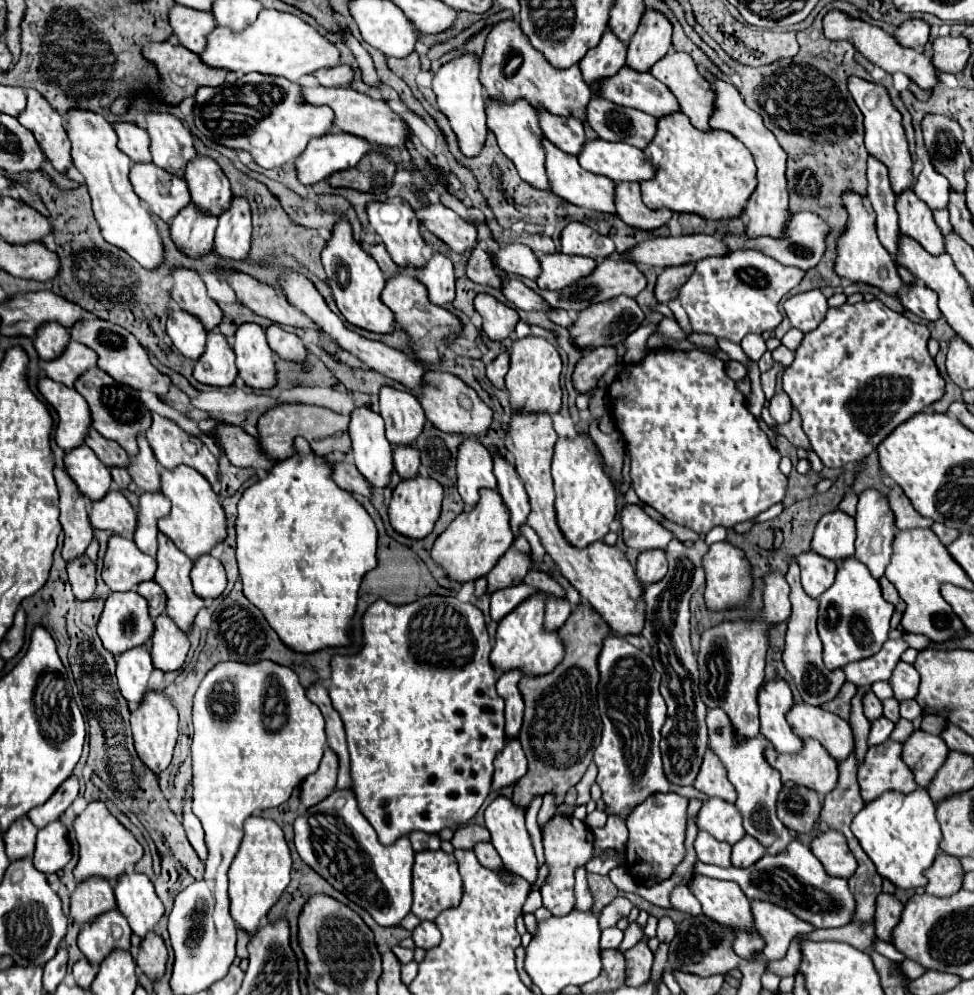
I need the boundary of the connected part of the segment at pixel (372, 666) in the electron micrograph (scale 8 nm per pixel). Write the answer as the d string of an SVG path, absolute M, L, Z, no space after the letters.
M425 595L419 601L407 603L407 605L391 605L385 599L377 599L371 603L361 619L363 625L363 647L355 655L335 655L331 659L331 683L329 683L329 697L333 701L333 707L341 715L341 721L345 725L347 733L347 745L351 753L351 779L353 779L353 791L357 795L357 803L361 813L367 817L367 821L373 825L373 829L379 835L379 841L383 845L395 843L399 837L409 835L411 831L425 831L425 833L439 833L445 827L463 825L467 823L483 805L491 791L493 781L493 759L497 751L505 745L505 721L503 721L503 707L505 701L499 697L495 683L497 683L497 671L489 661L491 653L491 641L485 625L483 613L471 605L457 601L457 597L445 597L445 595Z

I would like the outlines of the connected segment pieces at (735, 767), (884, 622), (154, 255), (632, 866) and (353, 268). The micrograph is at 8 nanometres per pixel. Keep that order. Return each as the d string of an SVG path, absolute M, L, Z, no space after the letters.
M707 709L707 727L709 727L709 747L725 765L729 781L737 791L735 805L743 815L745 831L757 837L757 841L765 845L767 853L779 853L793 837L789 835L789 829L785 829L785 825L781 825L781 821L775 815L775 803L779 791L783 789L783 783L777 769L773 769L765 761L765 751L771 743L763 735L739 739L729 715L723 709Z
M847 557L837 567L835 583L819 597L819 637L823 641L823 661L829 669L845 667L851 661L859 661L875 655L889 639L889 619L893 605L883 599L879 581L861 565L855 557Z
M69 109L65 113L65 123L65 131L71 141L73 163L85 177L85 185L93 201L93 213L105 241L125 249L143 267L155 269L163 259L163 243L155 223L149 217L149 209L131 187L129 169L133 161L117 147L117 135L111 123L101 117L101 113L91 109Z
M653 793L641 805L637 805L629 819L629 841L625 847L627 871L633 879L645 881L651 875L657 875L659 881L671 877L673 869L683 861L685 855L685 815L687 815L687 799L677 793Z
M341 217L341 221L333 225L331 237L321 251L321 261L327 273L327 281L333 289L335 303L343 317L355 327L375 333L389 333L395 321L391 309L387 309L387 305L381 301L381 291L385 289L385 275L375 263L375 259L365 251L365 247L353 239L353 229L347 217Z

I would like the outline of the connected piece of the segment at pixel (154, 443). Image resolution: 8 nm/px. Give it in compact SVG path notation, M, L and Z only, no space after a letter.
M153 413L153 425L145 433L157 461L165 469L177 469L179 465L189 465L197 469L211 485L219 483L219 463L217 457L207 449L207 445L177 427L171 419Z

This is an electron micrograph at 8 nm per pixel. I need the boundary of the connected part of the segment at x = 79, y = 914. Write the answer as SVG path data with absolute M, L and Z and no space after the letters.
M91 877L89 881L79 883L71 895L71 917L79 925L91 923L113 909L117 909L113 887L101 877Z

